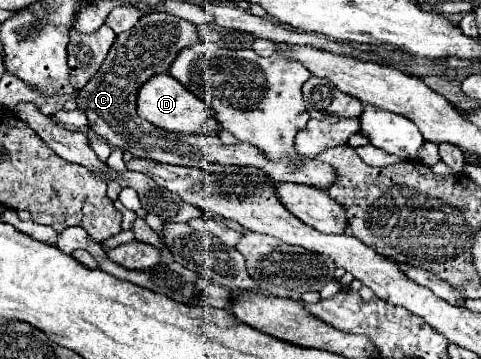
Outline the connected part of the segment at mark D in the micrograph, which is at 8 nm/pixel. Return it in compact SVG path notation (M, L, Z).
M157 74L155 78L149 78L143 84L143 88L139 90L139 96L137 96L137 112L143 120L147 120L159 128L165 128L169 132L181 132L181 134L209 132L209 134L217 136L223 130L221 122L217 122L211 108L205 106L205 102L201 98L191 94L169 74Z

